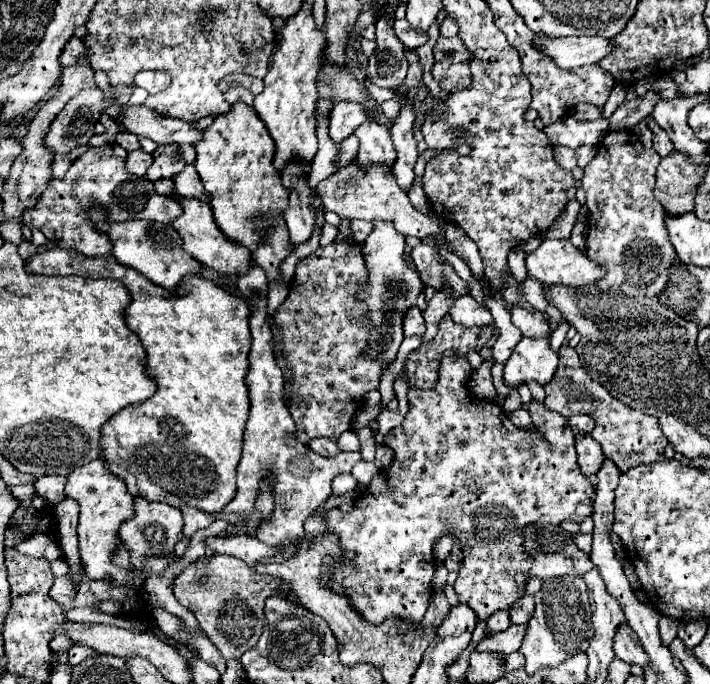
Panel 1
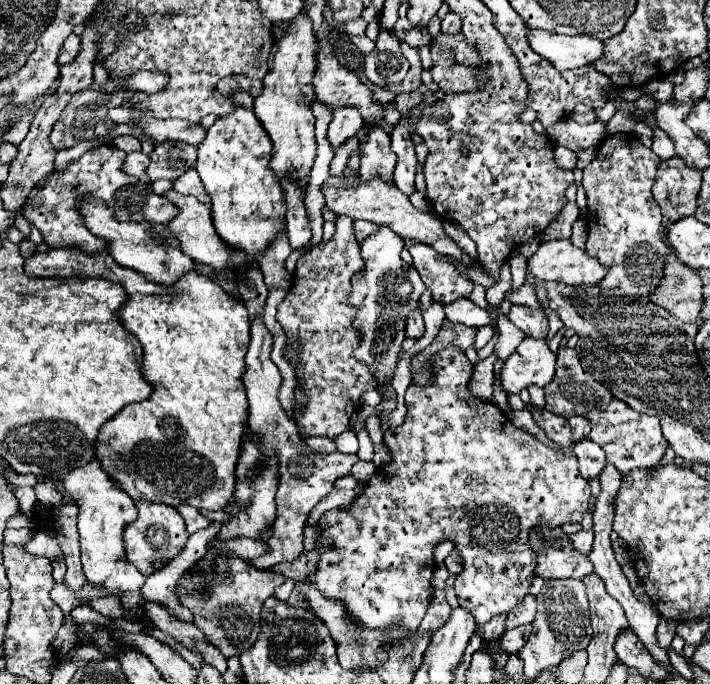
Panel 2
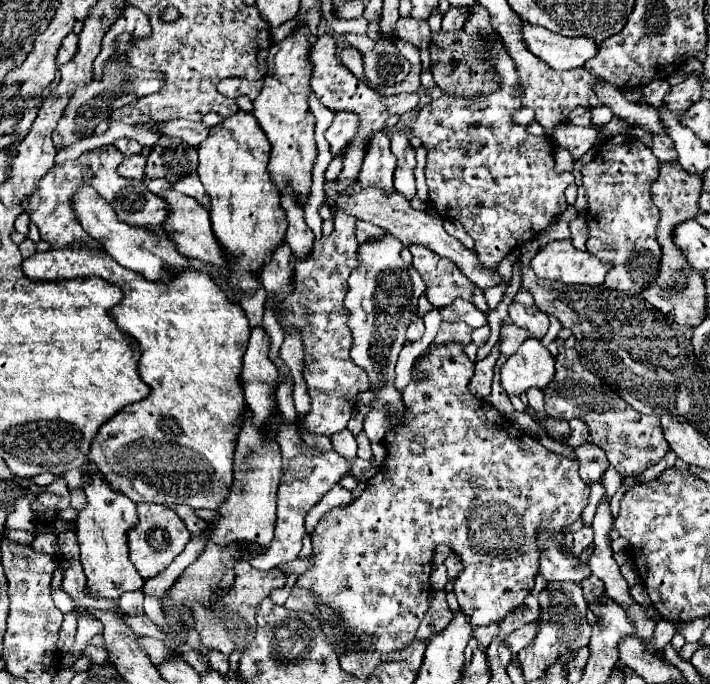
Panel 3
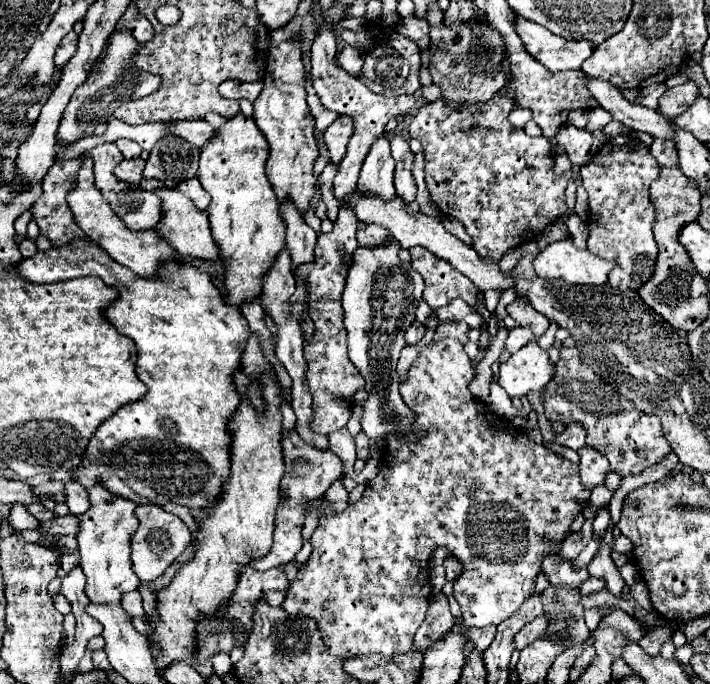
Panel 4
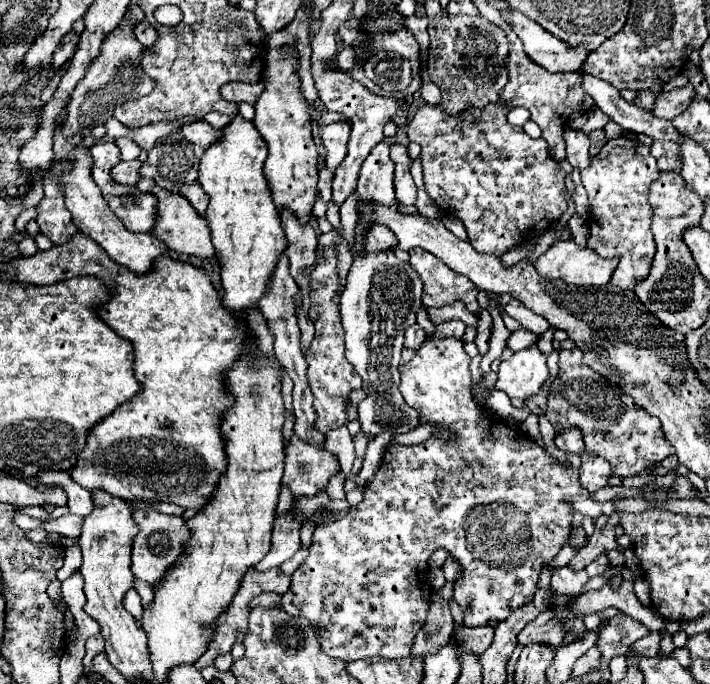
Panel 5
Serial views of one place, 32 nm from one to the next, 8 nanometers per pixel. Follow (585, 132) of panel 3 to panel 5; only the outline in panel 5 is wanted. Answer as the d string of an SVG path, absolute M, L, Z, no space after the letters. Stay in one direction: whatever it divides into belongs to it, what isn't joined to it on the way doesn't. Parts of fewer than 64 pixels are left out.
M564 130L564 140L566 140L566 160L578 168L578 170L584 170L588 168L590 164L590 138L584 134L584 132L578 132L578 130Z

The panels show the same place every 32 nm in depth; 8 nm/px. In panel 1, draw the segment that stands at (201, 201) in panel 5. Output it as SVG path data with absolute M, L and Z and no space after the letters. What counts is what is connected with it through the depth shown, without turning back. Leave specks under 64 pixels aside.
M188 164L184 168L184 172L180 172L174 180L174 190L182 196L190 196L190 198L198 198L202 202L210 202L210 196L204 192L202 180L194 168L194 164Z

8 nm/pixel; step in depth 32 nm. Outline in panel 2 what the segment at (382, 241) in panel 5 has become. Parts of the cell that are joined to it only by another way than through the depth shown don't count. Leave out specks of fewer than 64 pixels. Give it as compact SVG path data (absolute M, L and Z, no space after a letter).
M356 220L354 222L354 230L356 230L356 240L358 242L362 242L364 238L368 238L372 232L376 232L376 224L372 224L372 222L364 222L364 220Z

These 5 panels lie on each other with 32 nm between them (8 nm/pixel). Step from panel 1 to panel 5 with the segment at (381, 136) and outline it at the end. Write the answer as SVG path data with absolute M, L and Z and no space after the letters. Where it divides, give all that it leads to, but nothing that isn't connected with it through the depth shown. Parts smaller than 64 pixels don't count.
M380 142L374 146L370 156L364 160L356 194L362 204L382 204L392 206L396 202L394 198L394 164L390 160L390 146L386 142Z

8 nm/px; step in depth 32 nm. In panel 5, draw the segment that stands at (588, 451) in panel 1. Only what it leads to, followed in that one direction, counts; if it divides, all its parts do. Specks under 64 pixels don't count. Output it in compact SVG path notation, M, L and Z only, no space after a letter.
M588 452L582 454L582 470L580 470L580 482L582 486L594 494L600 488L608 486L612 472L610 472L610 464L604 458L596 458L596 456L588 456Z

